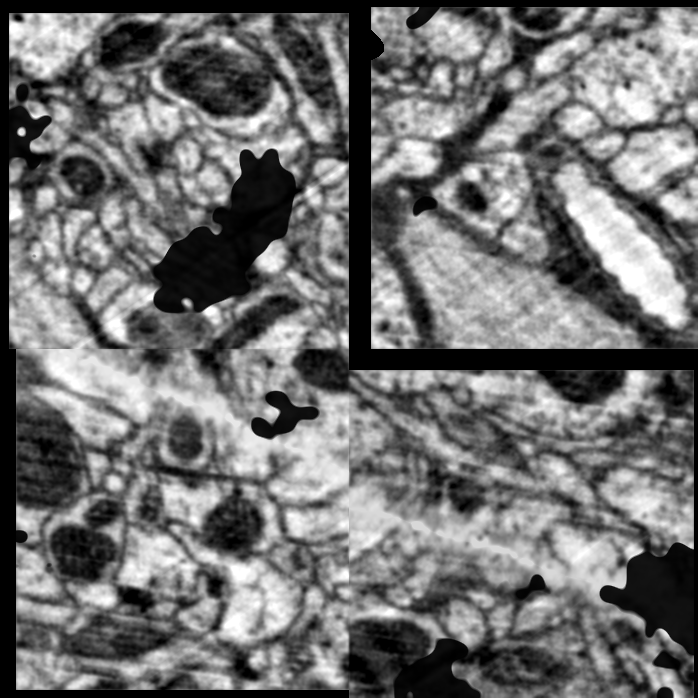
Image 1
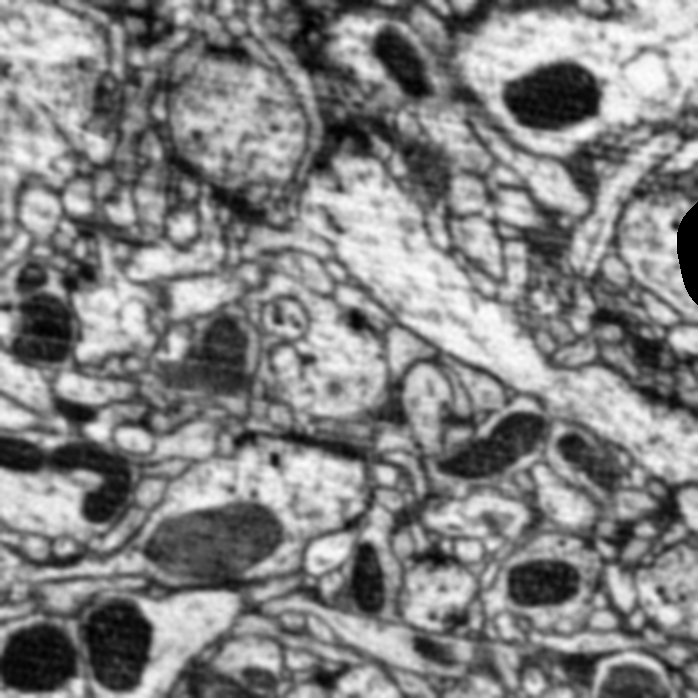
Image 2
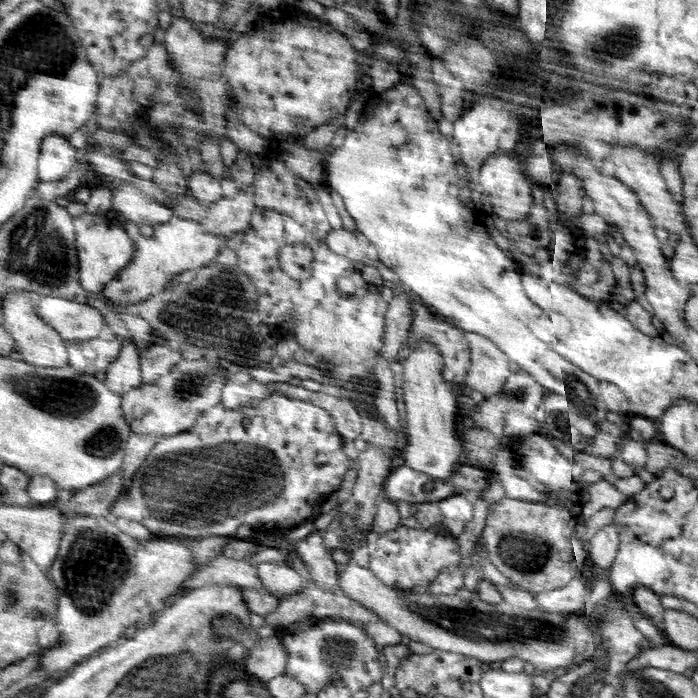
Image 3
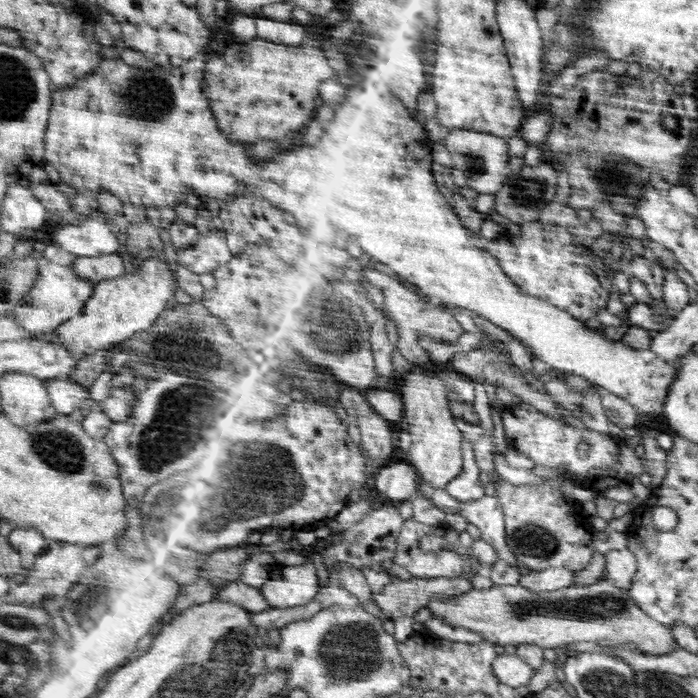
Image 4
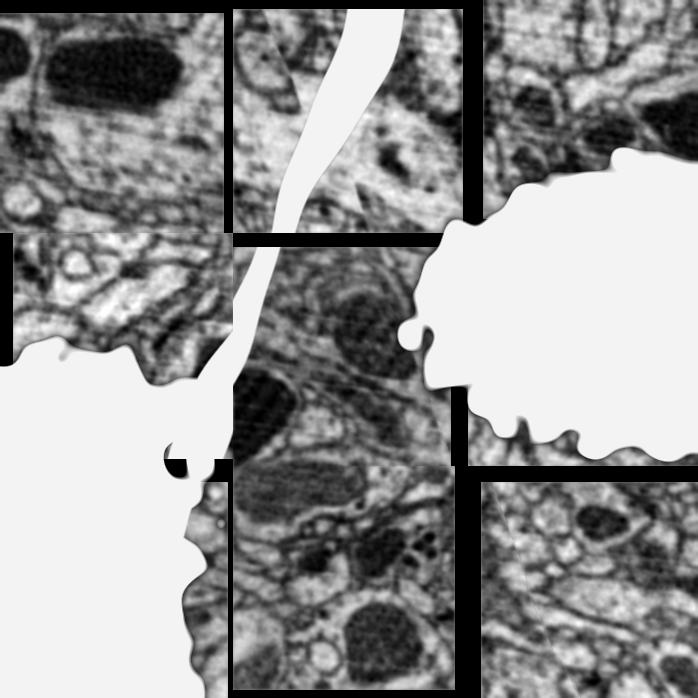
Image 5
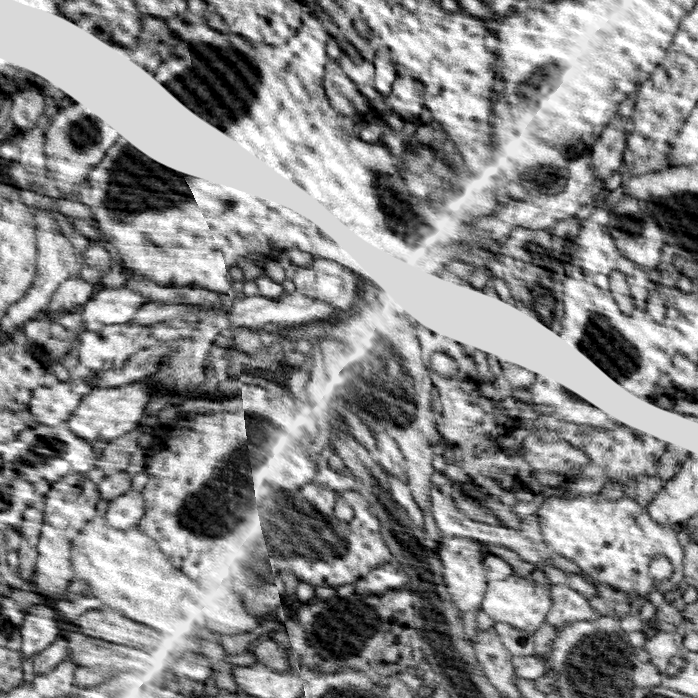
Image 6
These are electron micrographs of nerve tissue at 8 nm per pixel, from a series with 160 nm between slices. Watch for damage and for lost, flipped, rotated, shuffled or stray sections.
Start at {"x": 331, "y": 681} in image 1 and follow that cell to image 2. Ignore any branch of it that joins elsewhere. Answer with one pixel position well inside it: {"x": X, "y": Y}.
{"x": 345, "y": 366}

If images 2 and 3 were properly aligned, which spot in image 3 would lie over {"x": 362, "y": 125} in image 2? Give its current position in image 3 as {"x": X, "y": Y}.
{"x": 418, "y": 97}

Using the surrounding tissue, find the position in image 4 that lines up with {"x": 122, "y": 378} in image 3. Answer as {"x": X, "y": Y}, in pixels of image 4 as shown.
{"x": 111, "y": 414}

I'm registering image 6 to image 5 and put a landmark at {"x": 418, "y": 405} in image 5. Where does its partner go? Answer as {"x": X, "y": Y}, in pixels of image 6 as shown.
{"x": 406, "y": 463}

